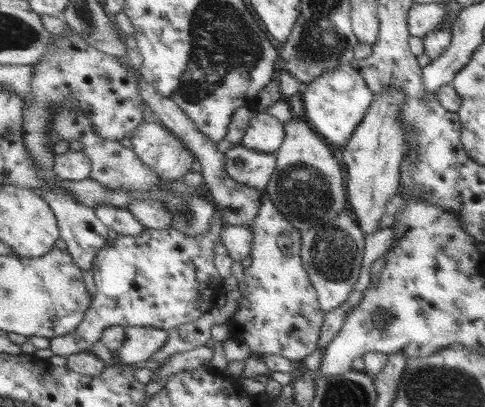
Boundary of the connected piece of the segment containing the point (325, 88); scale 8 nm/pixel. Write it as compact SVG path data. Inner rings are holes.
M346 63L337 69L326 71L302 90L303 117L314 126L327 143L344 149L368 115L374 96L375 93L367 85L366 79L352 65Z

